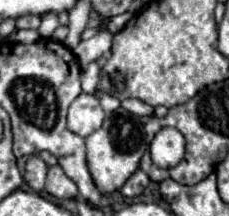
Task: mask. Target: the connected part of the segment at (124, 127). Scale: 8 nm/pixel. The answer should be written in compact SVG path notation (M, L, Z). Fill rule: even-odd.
M123 108L109 114L103 126L85 138L85 144L87 144L89 172L101 194L111 194L119 190L127 182L127 178L139 168L139 160L147 152L143 122Z

